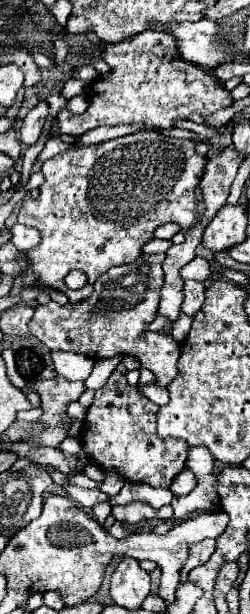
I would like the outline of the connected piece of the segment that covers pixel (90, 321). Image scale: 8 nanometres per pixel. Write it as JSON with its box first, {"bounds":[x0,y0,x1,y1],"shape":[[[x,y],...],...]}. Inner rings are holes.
{"bounds":[28,254,180,386],"shape":[[[142,254],[138,260],[126,264],[126,266],[114,266],[108,272],[104,272],[94,282],[94,292],[90,298],[78,302],[78,304],[56,304],[48,302],[44,306],[36,306],[32,320],[28,322],[30,334],[36,336],[42,344],[46,344],[50,350],[66,350],[66,352],[78,352],[84,356],[90,356],[94,360],[112,358],[112,356],[134,356],[142,368],[148,368],[156,376],[158,386],[168,386],[174,376],[178,376],[176,362],[180,358],[180,342],[172,334],[162,332],[150,332],[148,326],[156,318],[158,302],[160,302],[160,290],[164,284],[164,272],[162,272],[164,254]]]}

